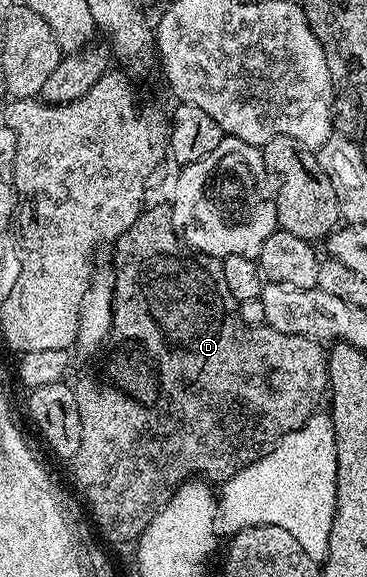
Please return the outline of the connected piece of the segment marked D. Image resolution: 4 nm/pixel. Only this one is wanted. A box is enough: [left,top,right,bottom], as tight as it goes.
[72,204,328,545]

